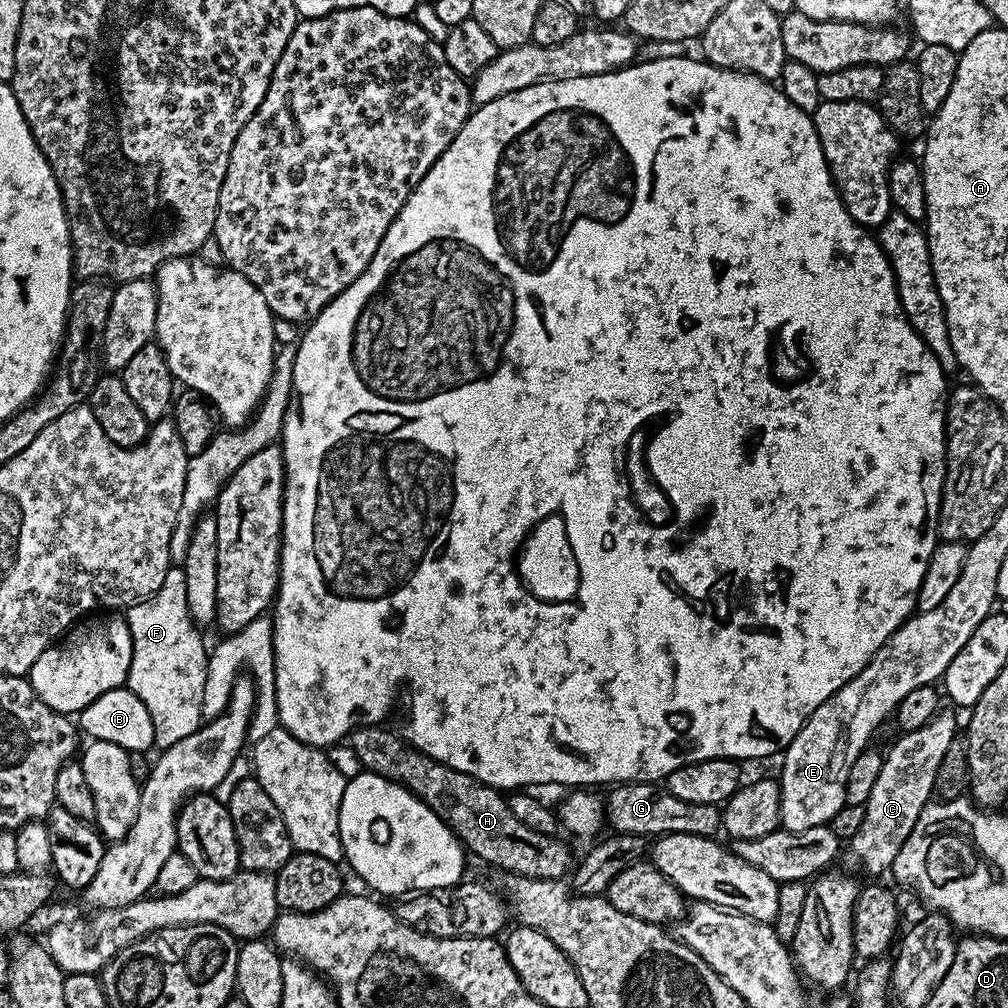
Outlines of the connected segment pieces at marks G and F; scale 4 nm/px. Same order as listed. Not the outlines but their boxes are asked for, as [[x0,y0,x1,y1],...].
[[604,782,721,838],[126,567,208,750]]

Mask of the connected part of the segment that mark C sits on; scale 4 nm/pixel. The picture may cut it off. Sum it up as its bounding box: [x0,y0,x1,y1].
[842,710,957,878]

